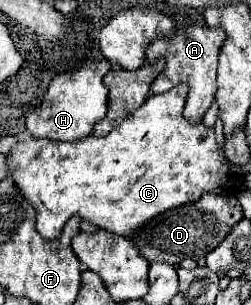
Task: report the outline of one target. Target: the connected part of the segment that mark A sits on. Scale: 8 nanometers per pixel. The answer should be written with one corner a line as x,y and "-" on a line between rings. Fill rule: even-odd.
187,27
187,29
181,29
179,33
175,33
175,37
171,37
171,39
157,39
147,49
149,63
155,63
161,57
167,61
165,71
157,77
157,81
153,85
153,93
165,91
165,79
169,79
173,87
187,81
189,95
187,95
187,105
185,105
183,115
189,123
201,123
203,115
207,113
207,109
213,103
215,89
217,89
217,85
215,85
217,59
219,59
219,51
223,47
223,41
225,41
225,31
223,29

